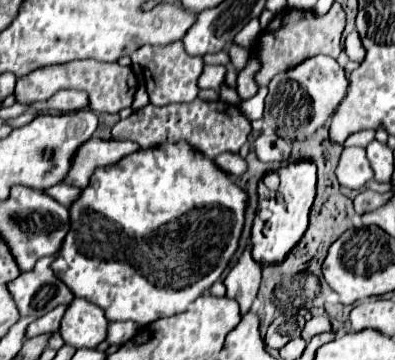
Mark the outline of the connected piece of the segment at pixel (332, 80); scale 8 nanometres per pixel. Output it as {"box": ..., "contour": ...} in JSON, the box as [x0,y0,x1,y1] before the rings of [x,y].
{"box":[265,55,349,139],"contour":[[[317,55],[301,65],[273,77],[269,83],[269,95],[265,99],[265,125],[283,139],[295,139],[297,135],[311,135],[327,123],[339,103],[349,93],[349,79],[339,63],[327,55]]]}

